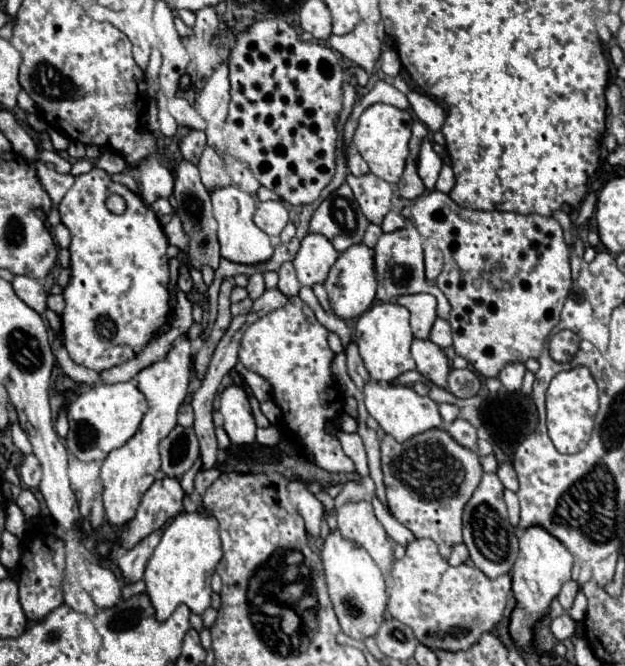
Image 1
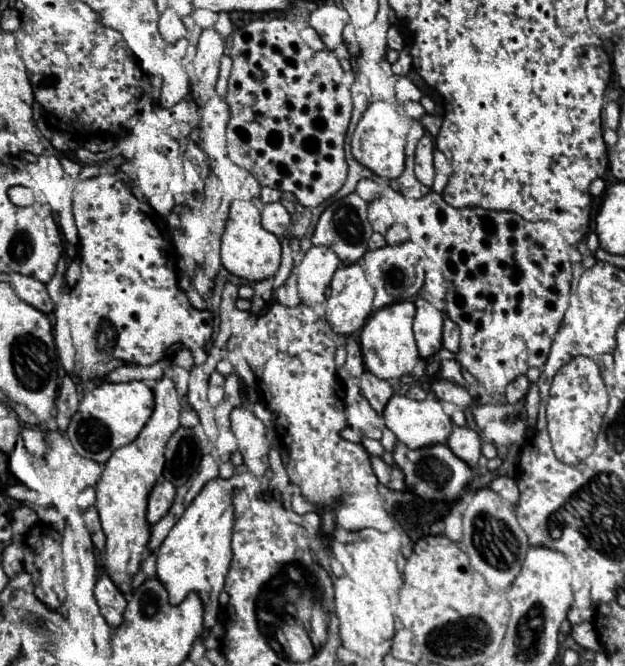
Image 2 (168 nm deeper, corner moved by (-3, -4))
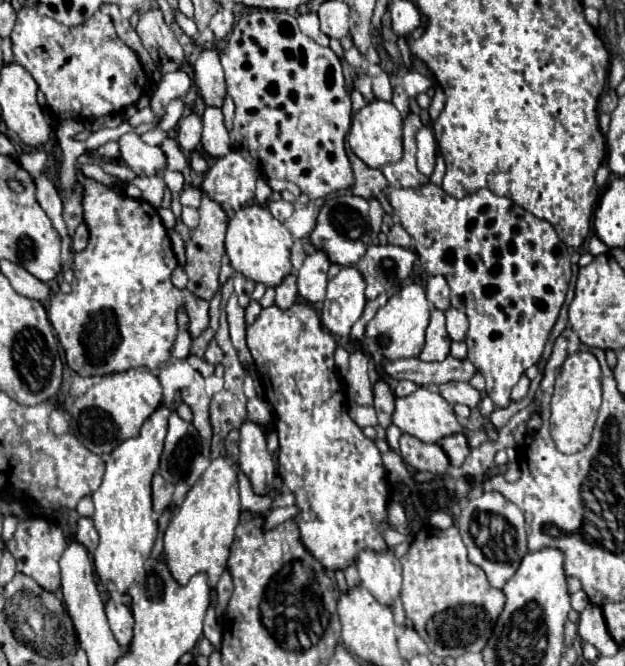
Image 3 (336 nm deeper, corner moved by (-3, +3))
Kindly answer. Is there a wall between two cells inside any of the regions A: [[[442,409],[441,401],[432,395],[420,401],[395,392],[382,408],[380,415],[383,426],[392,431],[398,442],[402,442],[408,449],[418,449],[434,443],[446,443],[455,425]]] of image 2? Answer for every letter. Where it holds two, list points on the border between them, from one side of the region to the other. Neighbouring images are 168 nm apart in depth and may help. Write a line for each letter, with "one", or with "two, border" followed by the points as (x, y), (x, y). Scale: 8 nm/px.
A: one

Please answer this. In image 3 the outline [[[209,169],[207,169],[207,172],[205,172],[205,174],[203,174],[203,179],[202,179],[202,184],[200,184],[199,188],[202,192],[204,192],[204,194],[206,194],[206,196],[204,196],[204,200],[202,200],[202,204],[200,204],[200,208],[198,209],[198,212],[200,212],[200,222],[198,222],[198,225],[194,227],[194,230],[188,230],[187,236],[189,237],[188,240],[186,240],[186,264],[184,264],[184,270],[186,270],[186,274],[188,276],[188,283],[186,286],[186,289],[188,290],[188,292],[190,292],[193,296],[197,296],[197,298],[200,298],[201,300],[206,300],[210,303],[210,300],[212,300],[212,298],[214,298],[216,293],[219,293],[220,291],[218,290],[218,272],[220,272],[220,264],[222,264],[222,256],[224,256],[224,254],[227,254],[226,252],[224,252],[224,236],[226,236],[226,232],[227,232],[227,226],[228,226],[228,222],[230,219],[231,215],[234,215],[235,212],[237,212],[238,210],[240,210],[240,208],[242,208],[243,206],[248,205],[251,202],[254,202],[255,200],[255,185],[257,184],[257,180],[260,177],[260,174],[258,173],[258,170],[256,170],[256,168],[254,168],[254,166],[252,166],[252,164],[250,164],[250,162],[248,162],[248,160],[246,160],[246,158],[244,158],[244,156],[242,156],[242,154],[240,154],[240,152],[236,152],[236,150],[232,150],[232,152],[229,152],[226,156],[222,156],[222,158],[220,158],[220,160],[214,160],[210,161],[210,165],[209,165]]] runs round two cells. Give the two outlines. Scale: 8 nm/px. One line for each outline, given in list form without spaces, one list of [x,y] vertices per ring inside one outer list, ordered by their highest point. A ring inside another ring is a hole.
[[[236,150],[220,160],[210,161],[199,188],[206,197],[221,206],[228,215],[234,215],[243,206],[255,200],[258,170]]]
[[[206,196],[202,200],[200,208],[197,209],[200,212],[200,222],[194,227],[194,230],[188,230],[189,239],[185,243],[186,264],[184,264],[184,270],[188,276],[186,289],[193,296],[210,303],[215,294],[220,292],[218,290],[218,272],[220,272],[222,256],[227,254],[224,252],[224,236],[226,236],[230,215]]]

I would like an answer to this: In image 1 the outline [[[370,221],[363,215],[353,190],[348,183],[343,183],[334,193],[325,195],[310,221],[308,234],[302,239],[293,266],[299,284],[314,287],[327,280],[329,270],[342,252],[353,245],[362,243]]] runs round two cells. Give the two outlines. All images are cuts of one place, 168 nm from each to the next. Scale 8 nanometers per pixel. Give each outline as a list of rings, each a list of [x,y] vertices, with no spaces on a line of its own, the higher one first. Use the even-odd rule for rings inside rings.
[[[345,182],[334,193],[323,197],[312,216],[308,233],[324,235],[341,254],[349,247],[362,243],[369,224],[353,190]]]
[[[315,233],[305,235],[292,262],[299,284],[313,288],[315,284],[325,282],[339,255],[331,241],[324,235]]]

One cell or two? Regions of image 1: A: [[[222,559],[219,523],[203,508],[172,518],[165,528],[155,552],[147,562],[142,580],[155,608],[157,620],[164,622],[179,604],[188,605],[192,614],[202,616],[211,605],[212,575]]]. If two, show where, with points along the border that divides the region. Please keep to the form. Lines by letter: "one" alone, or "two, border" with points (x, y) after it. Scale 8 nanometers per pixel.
A: one

